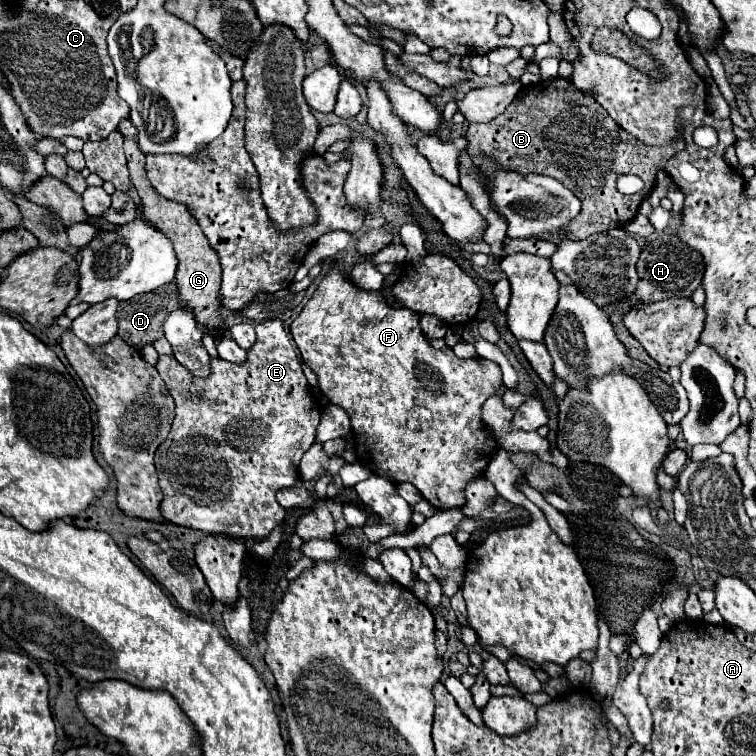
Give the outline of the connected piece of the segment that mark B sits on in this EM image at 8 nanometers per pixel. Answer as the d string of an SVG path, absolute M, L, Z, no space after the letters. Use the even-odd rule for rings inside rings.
M560 78L522 88L498 118L488 124L470 124L466 140L466 150L472 154L474 162L476 154L480 154L492 158L496 168L518 174L546 174L570 188L582 200L582 212L562 228L562 234L570 240L586 240L592 234L626 226L638 214L640 202L654 188L656 174L666 166L668 156L684 148L682 138L668 146L642 144L632 134L618 128L610 114L590 96L578 90L560 96ZM566 98L578 100L582 106L570 110L564 102ZM622 174L640 176L646 182L644 190L634 196L622 196L616 190L616 178Z

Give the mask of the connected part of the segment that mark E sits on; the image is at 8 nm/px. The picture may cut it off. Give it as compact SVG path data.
M280 320L262 322L262 324L256 326L256 334L258 334L256 344L248 350L248 360L244 364L232 364L232 362L226 362L226 360L220 360L220 358L212 358L212 374L206 376L206 378L194 378L174 358L160 356L160 360L158 360L156 370L162 376L166 388L168 388L168 392L174 398L174 404L176 404L176 416L174 416L170 434L168 434L168 438L156 450L156 470L158 470L158 478L160 478L160 488L164 492L162 514L172 524L194 528L194 530L202 530L202 532L210 532L210 534L224 532L224 534L236 536L236 538L256 538L256 540L262 540L262 538L268 538L270 532L278 524L284 522L286 510L276 502L276 492L282 490L282 488L286 488L286 486L294 486L294 482L300 478L298 464L300 464L300 458L304 456L304 452L316 440L316 428L320 424L322 412L320 412L320 406L314 404L314 398L310 396L310 386L306 382L306 376L302 374L302 366L300 366L298 354L294 350L292 340L288 338L282 322Z

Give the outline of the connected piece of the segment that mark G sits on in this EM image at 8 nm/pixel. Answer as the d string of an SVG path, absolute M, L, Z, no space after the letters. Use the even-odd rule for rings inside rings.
M126 138L124 140L124 152L126 152L126 158L128 158L130 180L132 180L134 188L138 190L138 194L142 198L142 214L144 214L144 218L150 220L174 244L174 252L176 252L176 258L178 258L176 284L178 284L180 304L188 306L194 312L194 318L196 318L196 322L200 326L204 326L214 336L222 336L226 332L226 322L218 314L218 310L222 306L220 304L220 280L222 280L220 276L222 276L222 268L220 268L220 260L218 260L216 250L208 244L208 240L202 234L198 222L190 216L190 212L182 204L170 202L170 200L162 198L158 192L154 192L152 184L146 178L144 154L138 148L134 138Z

